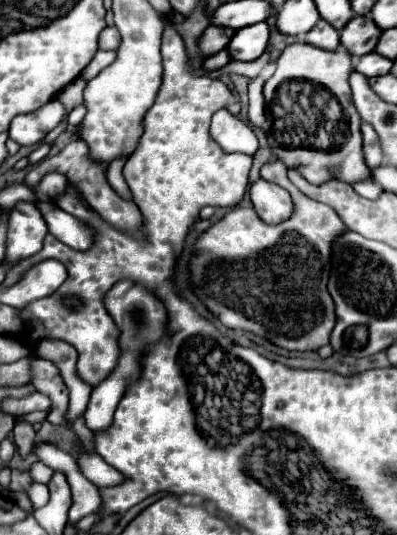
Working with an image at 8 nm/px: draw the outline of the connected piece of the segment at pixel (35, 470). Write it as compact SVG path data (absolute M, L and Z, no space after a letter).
M34 462L32 466L30 466L30 476L32 476L32 480L36 480L36 482L42 482L42 484L48 484L48 480L50 480L50 476L52 476L52 468L48 468L48 466L44 466L42 462Z

